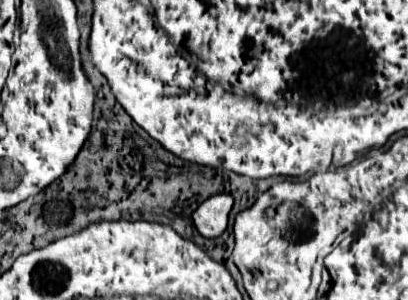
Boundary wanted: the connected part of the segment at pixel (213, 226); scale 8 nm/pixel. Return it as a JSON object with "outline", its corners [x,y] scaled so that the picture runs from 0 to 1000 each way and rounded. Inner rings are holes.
{"outline":[[[532,647],[502,667],[478,707],[473,740],[498,793],[532,793],[556,760],[556,727],[571,687],[571,660],[561,647]]]}

